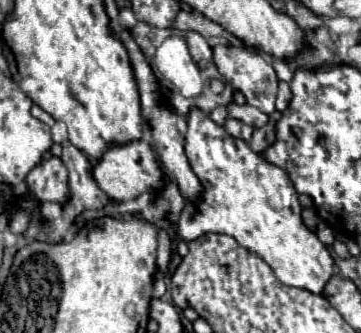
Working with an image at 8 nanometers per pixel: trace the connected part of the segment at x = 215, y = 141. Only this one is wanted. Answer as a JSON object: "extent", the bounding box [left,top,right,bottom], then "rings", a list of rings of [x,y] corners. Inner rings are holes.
{"extent":[178,109,334,295],"rings":[[[190,109],[186,123],[186,155],[204,185],[204,193],[200,201],[186,203],[178,223],[180,239],[194,241],[210,231],[232,235],[242,247],[260,255],[282,283],[322,295],[322,287],[334,275],[334,260],[320,239],[304,227],[298,193],[288,173],[270,165],[242,139],[230,137],[200,109]]]}

